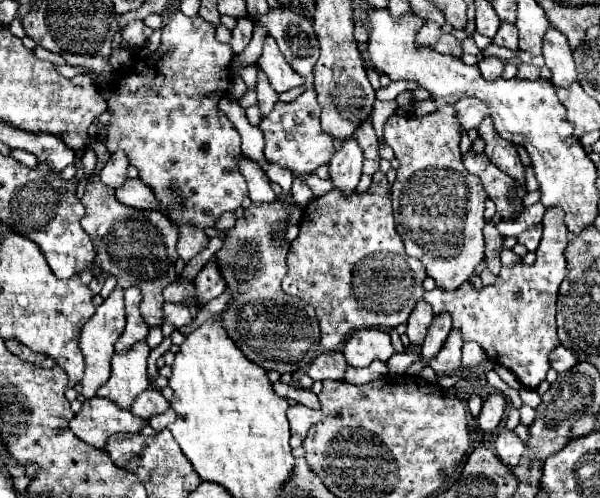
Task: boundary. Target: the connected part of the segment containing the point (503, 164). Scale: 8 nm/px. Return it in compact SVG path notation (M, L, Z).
M484 118L484 122L478 128L478 134L486 144L486 156L490 158L490 162L494 162L508 176L512 176L518 186L524 186L526 184L524 164L520 162L514 144L498 136L498 132L494 130L492 118Z

